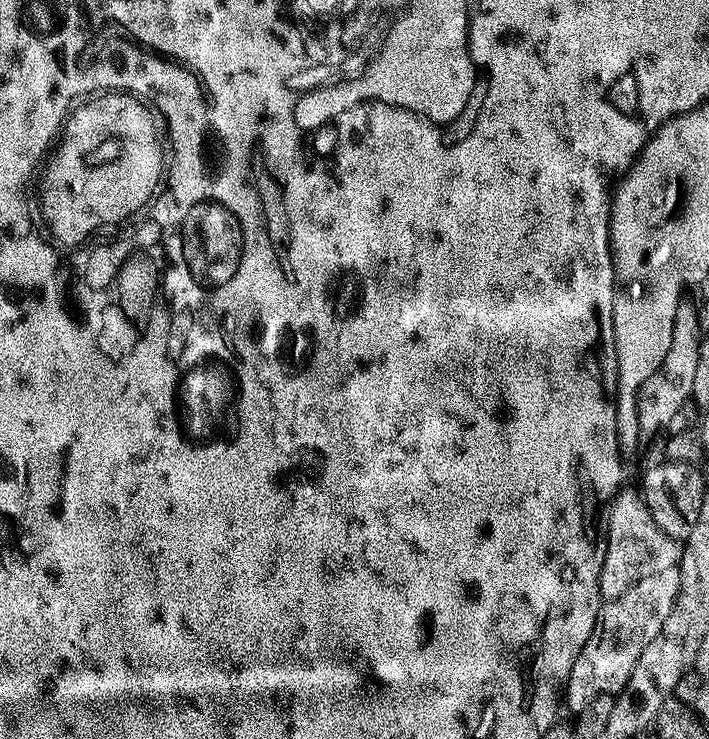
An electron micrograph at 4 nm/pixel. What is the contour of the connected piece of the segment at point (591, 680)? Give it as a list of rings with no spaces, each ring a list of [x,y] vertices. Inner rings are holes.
[[[679,567],[658,570],[658,574],[642,578],[642,582],[630,586],[630,590],[601,607],[594,630],[590,638],[586,638],[586,646],[582,646],[578,658],[574,658],[574,666],[562,688],[562,700],[565,705],[568,703],[569,713],[581,712],[594,698],[615,697],[624,689],[634,670],[634,662],[642,658],[642,650],[646,650],[646,646],[658,638],[662,622],[670,618],[674,598],[678,598],[679,585]]]

